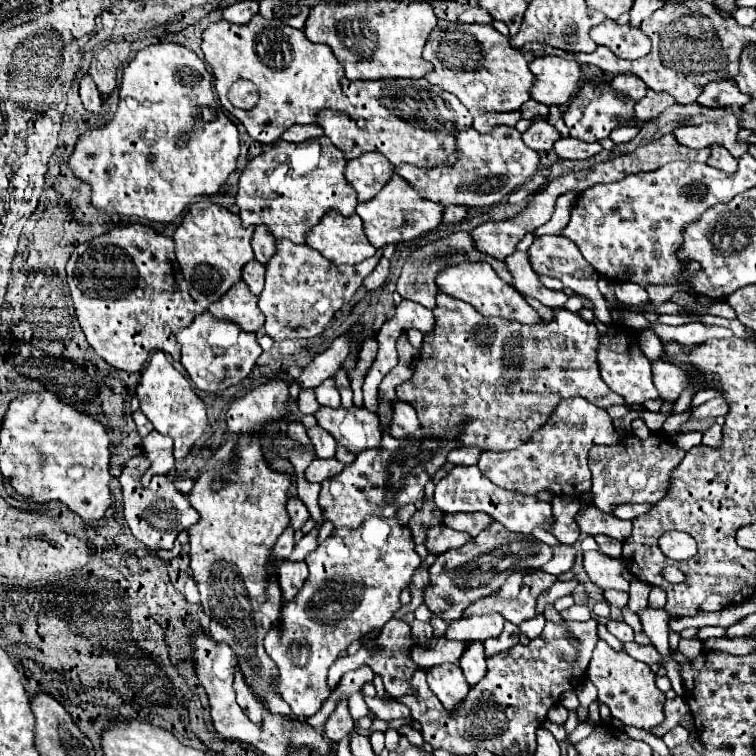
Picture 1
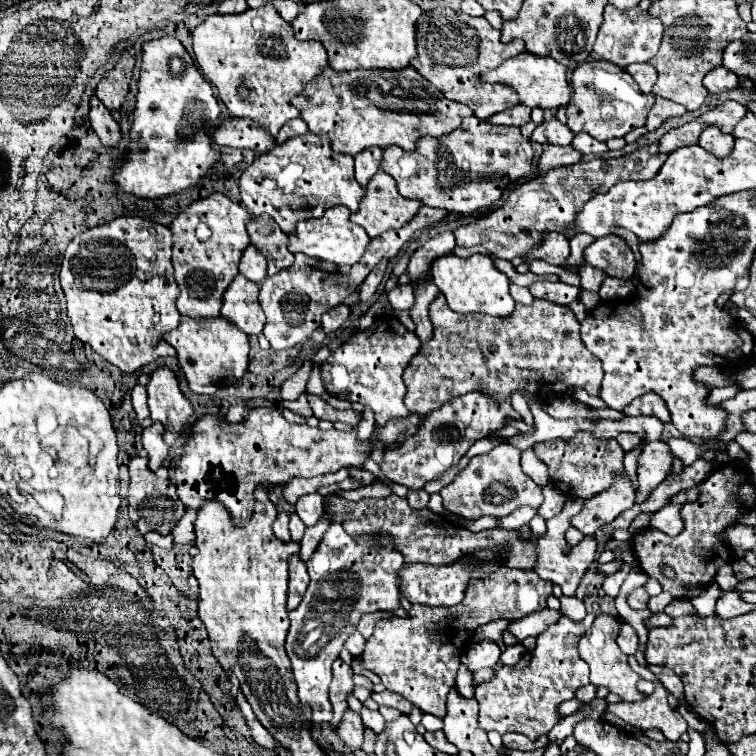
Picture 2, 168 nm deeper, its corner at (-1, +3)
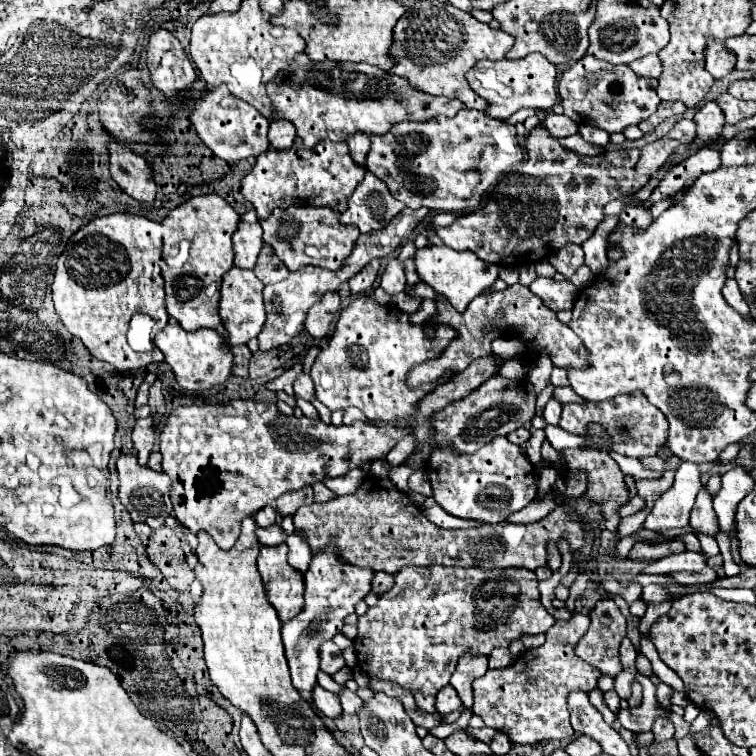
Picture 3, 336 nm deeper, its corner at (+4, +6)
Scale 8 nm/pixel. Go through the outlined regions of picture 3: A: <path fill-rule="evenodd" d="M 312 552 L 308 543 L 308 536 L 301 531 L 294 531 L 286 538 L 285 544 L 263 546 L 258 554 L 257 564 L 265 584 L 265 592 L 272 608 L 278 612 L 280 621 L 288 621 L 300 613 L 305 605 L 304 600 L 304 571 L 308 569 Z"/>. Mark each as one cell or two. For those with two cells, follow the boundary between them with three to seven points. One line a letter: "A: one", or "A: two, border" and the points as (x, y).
A: two, border (285, 543), (288, 550), (287, 561), (302, 574)

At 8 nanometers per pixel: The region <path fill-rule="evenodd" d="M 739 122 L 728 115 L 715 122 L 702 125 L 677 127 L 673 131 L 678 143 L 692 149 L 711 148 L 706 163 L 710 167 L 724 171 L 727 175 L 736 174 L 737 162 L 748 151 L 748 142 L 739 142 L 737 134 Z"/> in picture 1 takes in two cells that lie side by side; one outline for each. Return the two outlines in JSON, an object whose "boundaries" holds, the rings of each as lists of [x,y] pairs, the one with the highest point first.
{"boundaries":[[[[728,115],[715,122],[702,125],[677,127],[673,131],[678,143],[692,149],[703,149],[717,144],[725,147],[739,161],[748,151],[748,142],[739,142],[737,134],[739,122],[733,115]]],[[[711,144],[710,148],[711,153],[706,161],[707,165],[715,167],[717,170],[724,171],[727,175],[736,174],[738,161],[730,154],[730,151],[717,144]]]]}

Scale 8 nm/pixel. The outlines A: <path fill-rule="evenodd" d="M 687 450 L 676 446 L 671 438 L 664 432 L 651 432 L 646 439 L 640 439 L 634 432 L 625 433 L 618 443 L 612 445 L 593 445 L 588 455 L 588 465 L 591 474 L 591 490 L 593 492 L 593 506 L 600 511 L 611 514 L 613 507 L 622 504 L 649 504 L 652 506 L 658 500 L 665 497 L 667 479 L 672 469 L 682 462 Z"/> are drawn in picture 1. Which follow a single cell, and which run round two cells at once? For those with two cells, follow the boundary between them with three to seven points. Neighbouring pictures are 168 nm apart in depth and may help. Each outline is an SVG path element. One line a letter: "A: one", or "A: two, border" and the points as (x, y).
A: one

